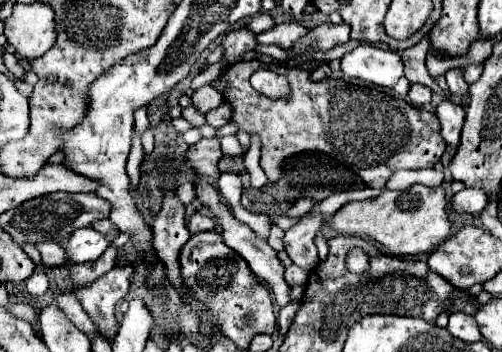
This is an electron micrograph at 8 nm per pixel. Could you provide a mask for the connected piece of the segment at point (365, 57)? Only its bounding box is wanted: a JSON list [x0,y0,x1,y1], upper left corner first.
[340,44,404,88]

